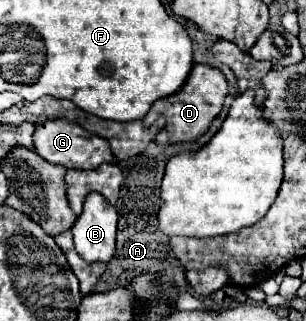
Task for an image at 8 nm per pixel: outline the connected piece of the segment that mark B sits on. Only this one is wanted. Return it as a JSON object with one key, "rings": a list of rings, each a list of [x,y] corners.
{"rings":[[[92,192],[84,202],[84,212],[72,226],[76,252],[88,262],[108,264],[116,254],[116,208],[102,198],[102,194]]]}

